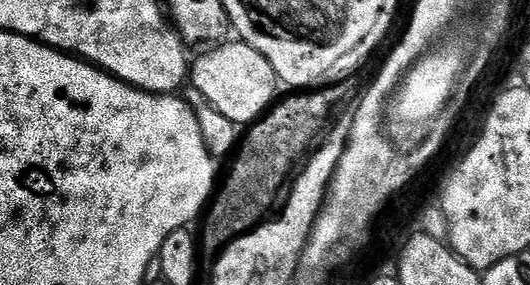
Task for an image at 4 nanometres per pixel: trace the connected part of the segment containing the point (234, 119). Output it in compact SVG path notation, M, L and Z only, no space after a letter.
M241 42L230 43L219 43L193 61L192 83L228 121L237 126L250 126L275 103L280 81L260 50L252 50L252 46Z

